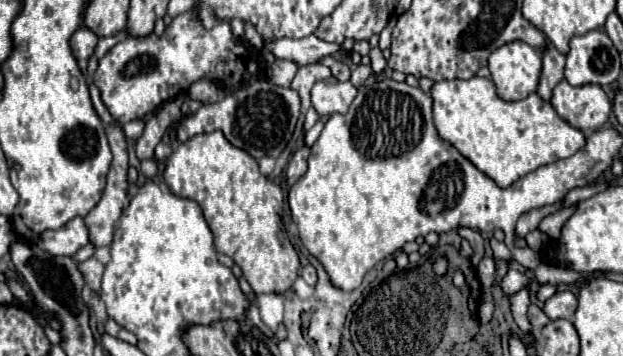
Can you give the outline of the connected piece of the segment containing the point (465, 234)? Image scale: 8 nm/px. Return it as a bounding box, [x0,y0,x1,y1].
[457,227,483,267]

